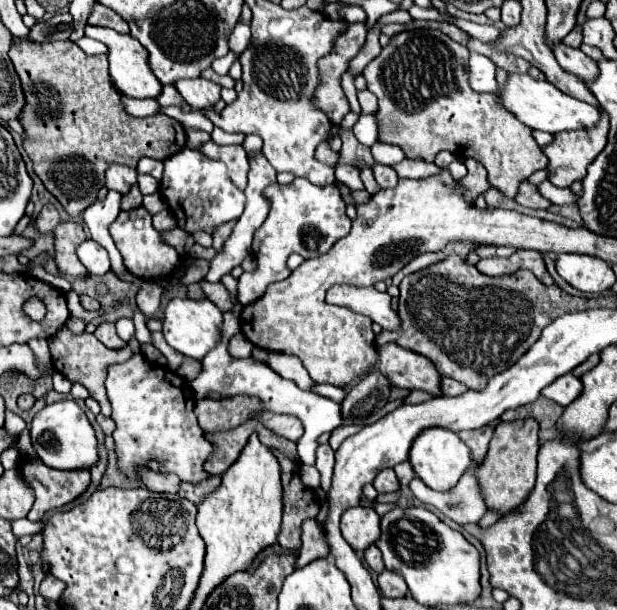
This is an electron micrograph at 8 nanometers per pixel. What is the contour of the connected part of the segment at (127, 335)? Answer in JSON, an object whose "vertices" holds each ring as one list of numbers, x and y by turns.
{"vertices":[[127,317,119,319,119,321,115,323,115,327,117,327,117,335,119,335,123,341,129,341,129,339,131,339,131,335,135,333,133,321,131,321,131,319,127,319]]}

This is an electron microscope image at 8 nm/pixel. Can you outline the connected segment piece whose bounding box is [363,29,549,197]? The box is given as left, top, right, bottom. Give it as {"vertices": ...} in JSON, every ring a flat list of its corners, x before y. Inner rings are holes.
{"vertices":[[421,29,399,33,391,37,391,43,383,49,379,57,375,57,363,71,367,79,367,89,379,99,379,141,395,143,403,147,407,157,419,157,425,161,433,161,435,155,443,149,451,151,459,157,475,157,479,159,487,173,489,183,503,191,507,197,517,195,517,187,523,179,533,175,539,169,547,169,549,161,543,149,533,139,533,129,527,129,513,113,509,113,497,93,477,93,469,85,469,51,459,45,451,37,441,31]]}

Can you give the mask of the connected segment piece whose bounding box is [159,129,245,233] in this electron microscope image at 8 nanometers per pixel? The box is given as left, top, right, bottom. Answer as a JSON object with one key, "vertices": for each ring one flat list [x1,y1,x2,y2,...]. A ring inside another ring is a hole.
{"vertices":[[187,129,187,137,189,137,187,147,191,149,183,149,163,161,165,171,159,185,159,193,163,195,165,203,169,205,169,209,177,219,177,225,183,231,193,233,203,229,211,233,213,227,229,219,241,217,245,207,245,195,231,183,231,179,227,177,227,167,221,161,213,161,197,151,197,147,201,147,199,143,207,143,211,135,201,129]]}

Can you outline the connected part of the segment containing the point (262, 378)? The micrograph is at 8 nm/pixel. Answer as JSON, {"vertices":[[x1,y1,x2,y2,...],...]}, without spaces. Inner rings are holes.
{"vertices":[[229,312,224,313,221,341,213,349,213,353,207,353,207,357,201,361,199,375,189,383,195,397,197,399,207,399,207,397,217,395,221,399,229,399,229,397,235,397,235,395,249,395,249,397,257,397,265,411,297,417,305,427,305,435,297,443,297,453,299,453,299,459,305,465,313,465,315,463,317,437,323,435,323,433,329,433,329,431,333,431,341,425,339,403,335,403,333,399,321,397,321,395,313,395,311,391,301,391,293,381,283,379,279,373,275,373,265,361,259,361,255,357,247,357,247,359,231,357,228,351,228,342,239,329,239,318]]}

